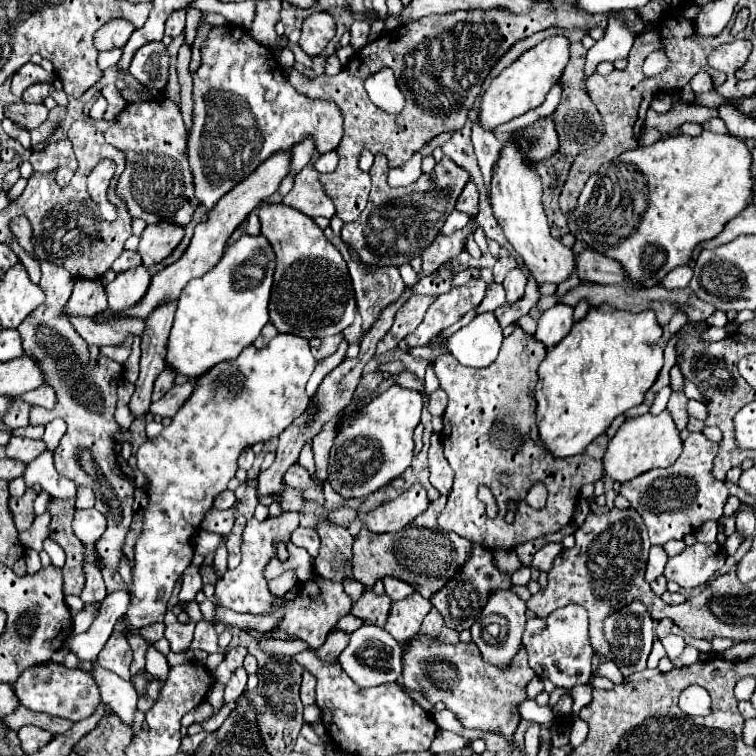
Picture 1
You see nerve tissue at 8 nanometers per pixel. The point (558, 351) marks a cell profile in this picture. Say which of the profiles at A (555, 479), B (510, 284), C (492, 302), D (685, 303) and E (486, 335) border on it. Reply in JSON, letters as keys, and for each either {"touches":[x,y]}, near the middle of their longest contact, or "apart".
{"A":{"touches":[535,410]},"B":"apart","C":"apart","D":{"touches":[629,312]},"E":"apart"}

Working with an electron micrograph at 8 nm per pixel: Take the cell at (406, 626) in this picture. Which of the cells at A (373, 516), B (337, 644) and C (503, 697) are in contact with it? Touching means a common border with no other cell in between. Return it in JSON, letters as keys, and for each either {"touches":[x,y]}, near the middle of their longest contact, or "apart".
{"A":"apart","B":"apart","C":{"touches":[411,642]}}

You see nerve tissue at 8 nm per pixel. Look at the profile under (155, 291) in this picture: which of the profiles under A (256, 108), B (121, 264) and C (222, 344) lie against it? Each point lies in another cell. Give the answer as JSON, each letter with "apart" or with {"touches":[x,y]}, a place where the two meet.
{"A":{"touches":[249,174]},"B":"apart","C":{"touches":[203,274]}}

